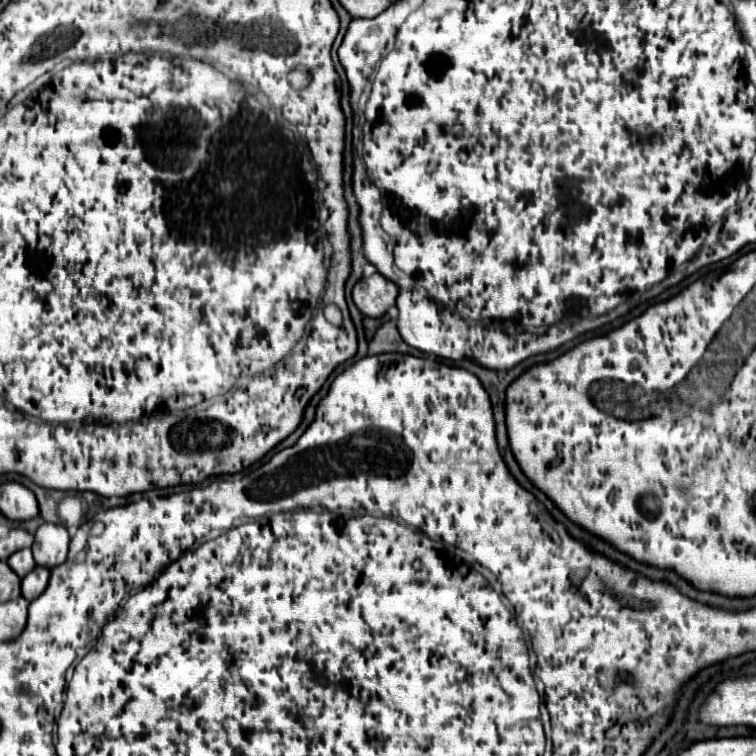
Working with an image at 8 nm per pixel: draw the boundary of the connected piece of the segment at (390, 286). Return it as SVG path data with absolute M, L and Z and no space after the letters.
M376 272L368 278L362 278L354 286L352 298L354 298L356 306L362 310L362 314L380 318L388 312L388 308L392 308L396 304L398 286Z

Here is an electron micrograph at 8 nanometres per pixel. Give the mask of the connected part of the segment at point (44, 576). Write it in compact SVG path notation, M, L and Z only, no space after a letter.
M36 566L36 568L22 580L22 596L24 596L28 602L32 602L34 598L38 598L38 596L46 590L48 578L50 578L50 570Z

